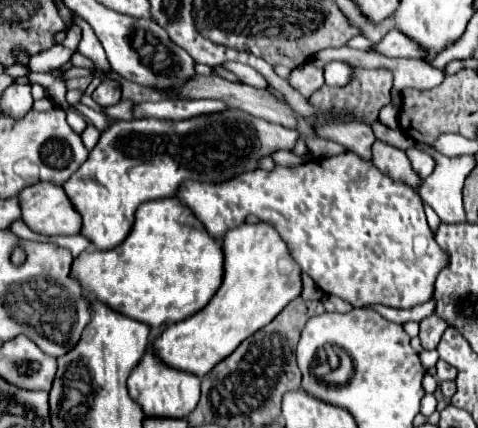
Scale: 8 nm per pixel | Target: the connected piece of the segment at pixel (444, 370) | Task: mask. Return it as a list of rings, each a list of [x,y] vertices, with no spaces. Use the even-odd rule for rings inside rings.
[[[439,361],[437,363],[437,381],[439,383],[443,383],[443,381],[453,381],[455,379],[455,371],[453,371],[453,367],[449,367],[447,363],[443,363],[443,361]]]

